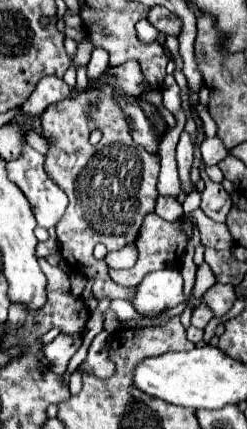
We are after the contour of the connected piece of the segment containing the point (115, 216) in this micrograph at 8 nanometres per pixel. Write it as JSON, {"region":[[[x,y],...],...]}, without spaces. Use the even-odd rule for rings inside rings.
{"region":[[[107,87],[101,91],[85,91],[75,99],[49,105],[41,115],[41,127],[43,135],[53,141],[49,143],[45,171],[69,197],[69,205],[55,227],[63,259],[75,273],[93,277],[93,295],[97,299],[129,299],[135,287],[117,287],[117,283],[109,279],[105,261],[93,257],[93,249],[97,243],[105,243],[107,251],[116,251],[129,241],[135,241],[141,219],[155,211],[159,159],[153,159],[153,155],[129,139],[125,119],[121,119],[121,111],[113,107],[113,93]],[[89,105],[93,109],[87,117],[83,111]],[[93,129],[103,133],[103,139],[97,145],[89,143]]]}

